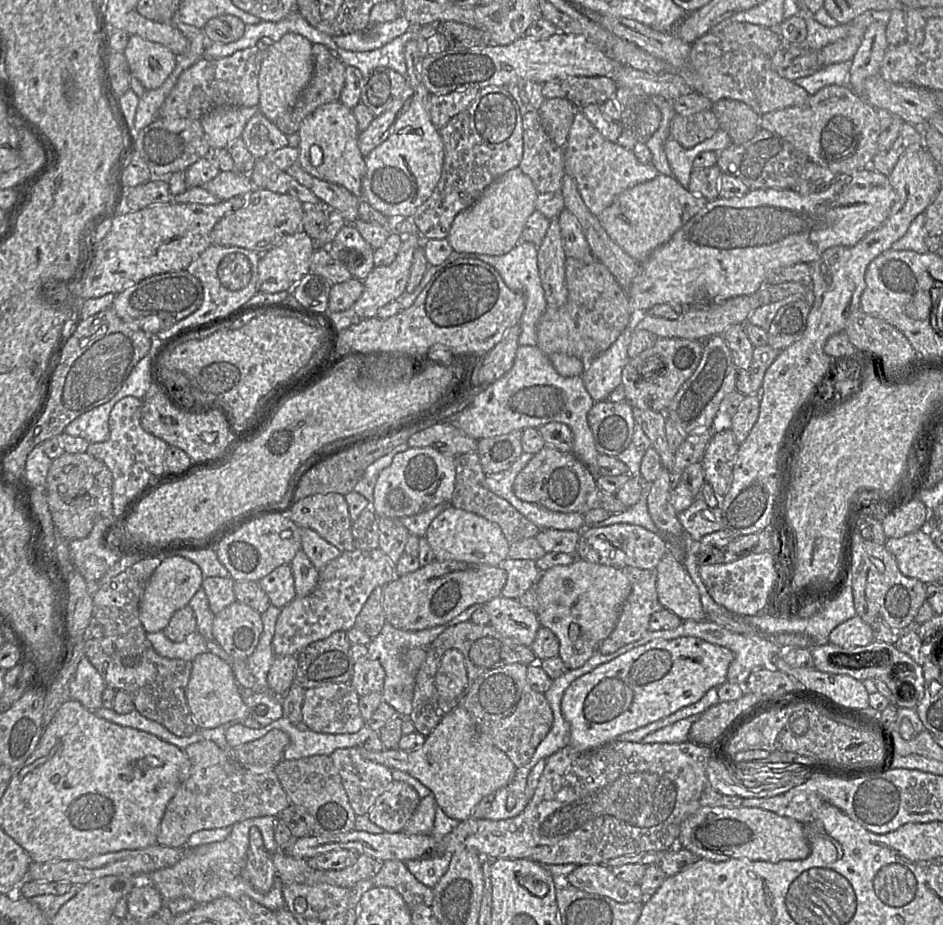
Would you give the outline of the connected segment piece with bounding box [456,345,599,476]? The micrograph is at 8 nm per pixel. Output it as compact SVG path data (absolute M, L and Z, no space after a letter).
M537 345L519 346L510 371L484 386L473 402L459 415L456 426L465 434L480 440L526 428L536 428L551 422L566 424L573 435L573 454L595 475L598 475L594 437L587 417L595 402L586 390L582 376L563 377L557 373L549 356Z

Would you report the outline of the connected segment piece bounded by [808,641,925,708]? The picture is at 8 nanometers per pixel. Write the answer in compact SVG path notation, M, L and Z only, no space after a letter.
M873 641L861 647L840 647L831 643L813 646L810 649L814 669L833 674L846 674L857 680L879 679L896 698L895 705L901 708L916 708L925 695L923 667L893 644Z

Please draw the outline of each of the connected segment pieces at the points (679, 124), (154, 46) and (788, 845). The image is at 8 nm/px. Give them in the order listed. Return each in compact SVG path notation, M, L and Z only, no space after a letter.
M712 109L689 115L676 113L670 122L670 136L684 148L692 148L712 137L719 128Z
M129 35L124 56L131 75L137 78L146 90L160 87L176 66L176 55L172 51L159 43L151 42L138 35Z
M703 807L682 823L677 846L713 862L748 859L777 863L803 860L811 852L803 824L755 807Z

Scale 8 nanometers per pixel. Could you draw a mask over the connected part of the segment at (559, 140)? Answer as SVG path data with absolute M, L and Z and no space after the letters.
M545 98L538 110L549 136L561 148L567 144L570 129L578 110L565 98Z

